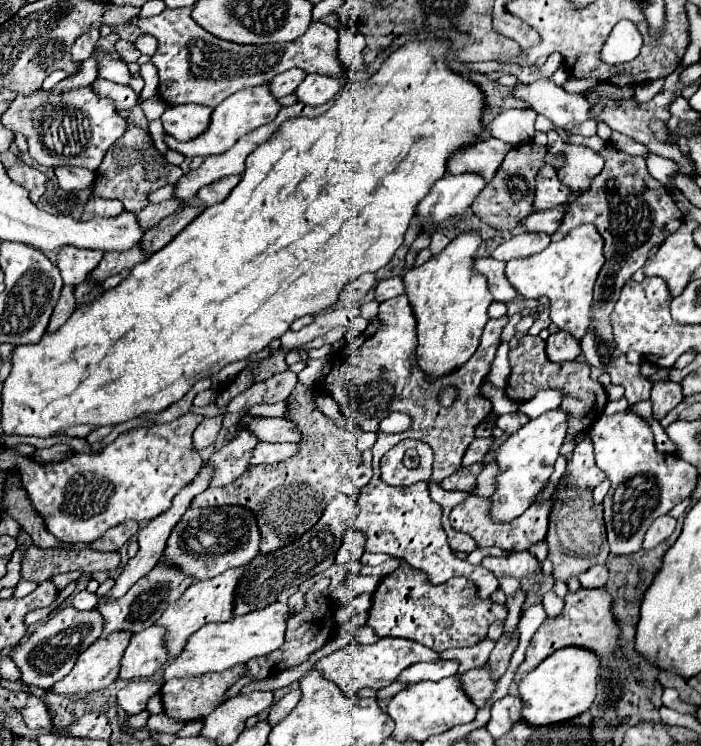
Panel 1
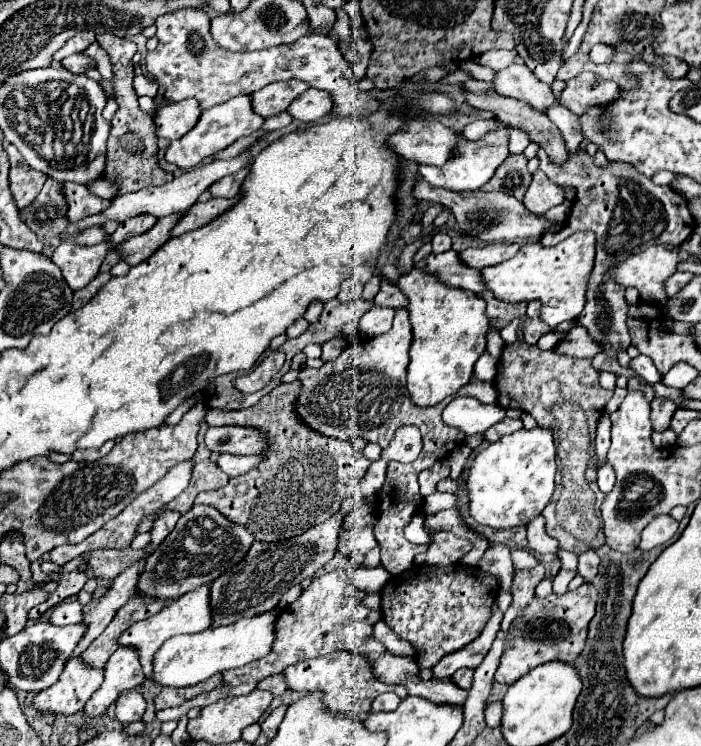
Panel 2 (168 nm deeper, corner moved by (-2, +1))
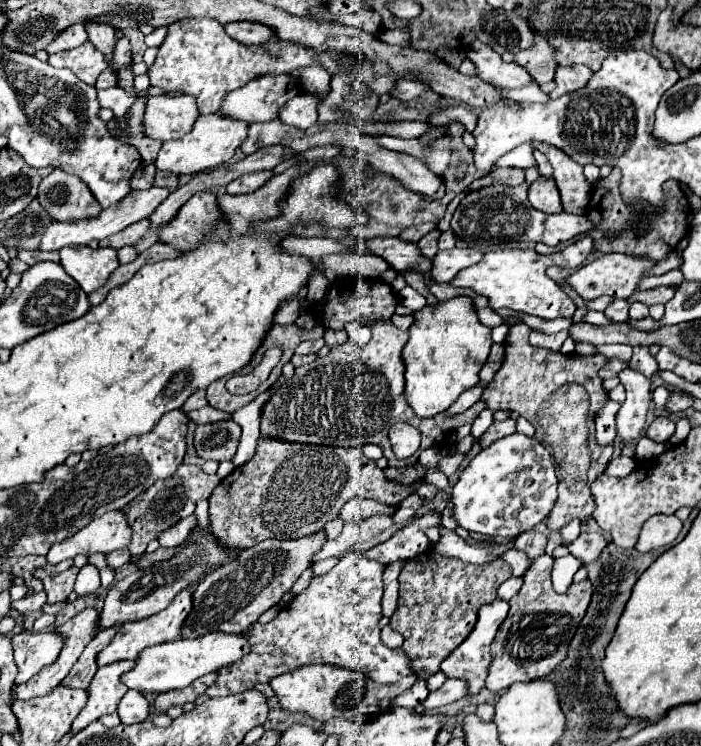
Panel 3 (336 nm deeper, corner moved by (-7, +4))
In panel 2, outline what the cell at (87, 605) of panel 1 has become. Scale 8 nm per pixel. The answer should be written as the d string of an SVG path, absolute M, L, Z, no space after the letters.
M70 598L70 600L64 600L62 604L58 604L52 612L50 612L50 616L48 616L48 620L52 622L52 624L76 624L76 622L80 622L80 616L82 616L82 604L76 600L76 598Z

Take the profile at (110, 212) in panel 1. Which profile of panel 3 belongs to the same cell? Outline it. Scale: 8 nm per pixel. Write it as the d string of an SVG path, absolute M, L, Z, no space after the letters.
M53 169L53 173L41 181L37 199L53 221L79 221L101 213L89 187L79 177L61 169Z

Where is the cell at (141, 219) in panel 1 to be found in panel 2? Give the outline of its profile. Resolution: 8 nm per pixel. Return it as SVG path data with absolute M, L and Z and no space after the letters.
M144 214L144 216L132 216L132 218L124 220L124 222L120 222L116 232L112 234L112 244L120 244L120 242L128 240L130 236L148 232L156 224L156 220L158 218L152 216L152 214Z

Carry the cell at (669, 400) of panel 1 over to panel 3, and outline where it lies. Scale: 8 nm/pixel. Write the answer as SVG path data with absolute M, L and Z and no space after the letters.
M657 417L649 429L647 429L647 437L657 441L657 443L667 443L671 439L671 435L675 433L675 421L667 419L667 417Z

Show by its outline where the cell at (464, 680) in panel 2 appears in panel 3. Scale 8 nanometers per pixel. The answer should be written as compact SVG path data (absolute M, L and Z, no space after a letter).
M447 679L447 681L443 683L443 687L439 687L439 689L433 691L433 693L429 693L429 697L423 701L423 707L425 707L425 711L429 713L429 711L433 711L433 709L439 709L439 707L443 707L443 705L447 705L447 703L453 703L453 701L465 697L465 693L467 693L467 683L465 683L465 681Z

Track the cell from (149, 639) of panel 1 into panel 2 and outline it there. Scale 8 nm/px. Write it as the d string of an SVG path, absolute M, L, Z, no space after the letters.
M118 648L106 662L104 670L106 670L104 684L84 706L86 714L90 716L102 714L110 704L118 700L122 690L136 688L138 684L144 682L140 658L136 656L136 652L132 652L132 648Z

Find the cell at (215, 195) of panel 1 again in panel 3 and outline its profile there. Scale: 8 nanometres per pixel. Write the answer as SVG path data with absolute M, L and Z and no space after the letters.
M255 171L255 173L245 173L239 179L231 181L225 189L229 195L241 195L241 193L253 193L253 189L259 189L273 177L273 171Z

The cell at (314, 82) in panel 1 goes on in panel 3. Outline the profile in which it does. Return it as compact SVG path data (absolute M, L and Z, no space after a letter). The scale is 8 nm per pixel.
M297 95L287 101L285 107L281 107L281 117L285 125L293 125L297 129L309 129L317 121L317 105L319 99L311 95Z

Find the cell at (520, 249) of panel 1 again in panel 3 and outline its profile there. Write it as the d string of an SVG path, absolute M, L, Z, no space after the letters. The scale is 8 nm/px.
M453 247L449 251L437 251L437 255L431 261L431 273L429 277L437 283L451 281L461 269L479 263L483 257L481 251L475 249L459 249Z

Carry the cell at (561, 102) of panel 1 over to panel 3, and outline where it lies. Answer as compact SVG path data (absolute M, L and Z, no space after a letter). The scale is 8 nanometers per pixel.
M473 43L473 45L469 45L465 55L467 55L467 59L473 61L477 75L487 83L495 83L495 85L503 85L503 87L523 87L523 85L533 83L531 75L525 73L523 67L519 67L515 63L505 63L499 57L499 53L489 49L489 45Z

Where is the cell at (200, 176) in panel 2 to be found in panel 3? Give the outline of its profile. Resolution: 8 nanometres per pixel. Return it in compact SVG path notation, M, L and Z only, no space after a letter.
M153 187L153 189L147 189L147 191L137 191L137 193L129 195L127 199L123 199L121 203L103 209L101 215L99 215L97 219L51 223L49 229L45 229L45 233L43 233L43 237L41 237L41 245L39 245L39 249L41 249L41 251L59 251L59 249L67 247L67 245L89 245L91 241L103 241L105 237L123 231L123 229L129 227L131 223L149 217L149 215L157 209L157 205L163 203L163 201L167 199L167 195L169 195L169 189Z

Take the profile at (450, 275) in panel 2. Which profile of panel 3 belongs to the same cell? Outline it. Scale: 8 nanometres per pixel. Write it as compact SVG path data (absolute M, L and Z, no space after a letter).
M373 237L373 239L359 239L357 243L359 249L369 251L377 257L383 257L391 269L401 271L411 265L421 257L421 251L415 243L405 243L397 237Z

